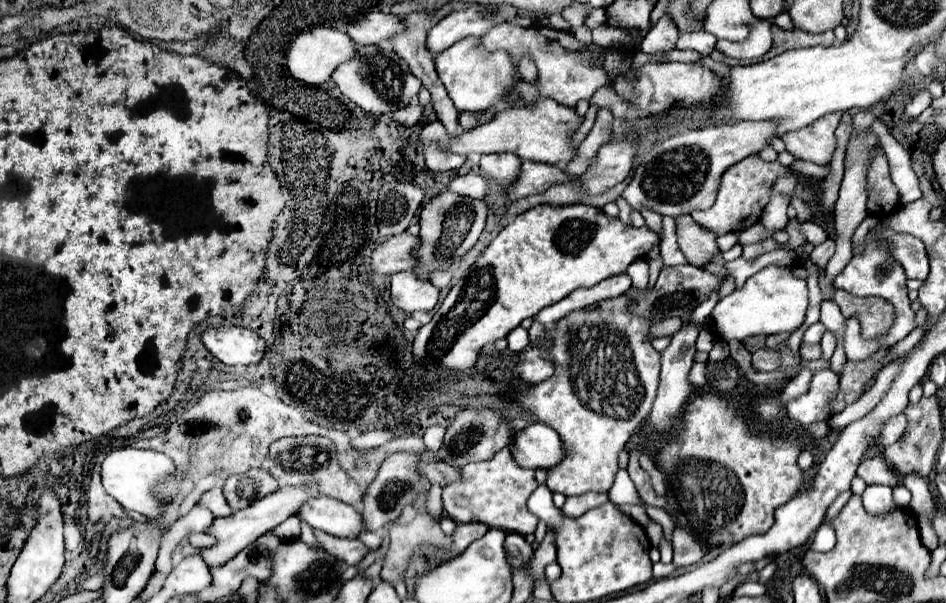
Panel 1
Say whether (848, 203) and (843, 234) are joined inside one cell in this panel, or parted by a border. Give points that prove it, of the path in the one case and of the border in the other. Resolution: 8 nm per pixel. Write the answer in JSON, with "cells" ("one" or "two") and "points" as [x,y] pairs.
{"cells":"one","points":[[853,218]]}

